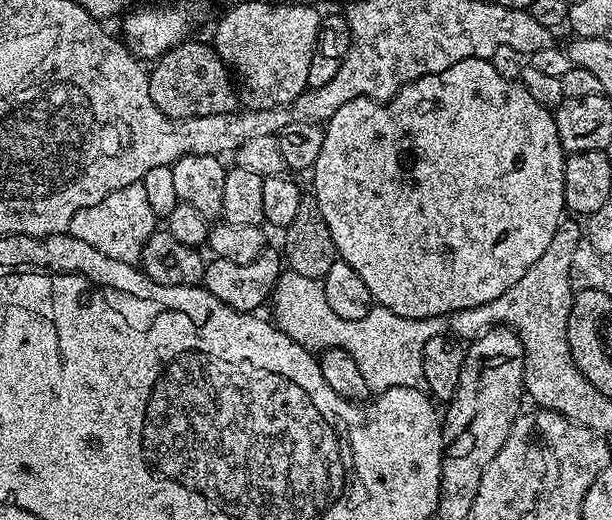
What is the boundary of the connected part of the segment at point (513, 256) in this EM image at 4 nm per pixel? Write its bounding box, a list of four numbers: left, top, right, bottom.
[313,59,567,321]

